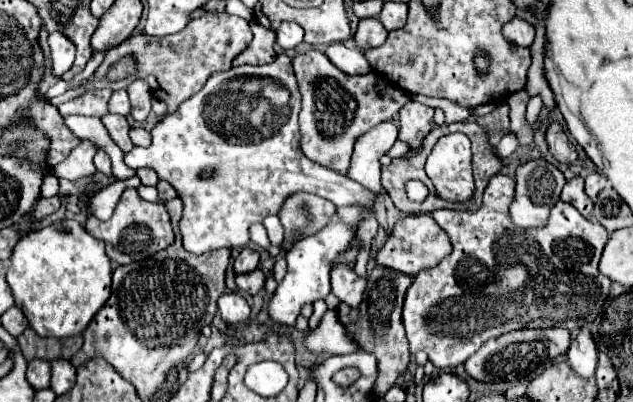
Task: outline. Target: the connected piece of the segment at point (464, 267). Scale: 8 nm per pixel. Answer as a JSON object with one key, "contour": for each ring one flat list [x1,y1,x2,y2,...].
{"contour":[[494,175,484,189,484,203,476,211,434,211,434,221,448,233,452,241,452,255,434,269,426,269,414,277,412,285,404,297,402,323,406,327,406,337,410,353,424,351,436,369,456,367,464,363,472,353,476,353,488,339,498,337,516,329,514,321,494,321,490,317,534,317,532,327,564,327,576,331,594,321,600,313,608,291,610,279,598,273,598,261,610,233,600,225,592,223,580,215,570,203,558,201,550,213,550,221,542,229,520,229,510,221,508,207,514,197,514,179,508,175]]}

